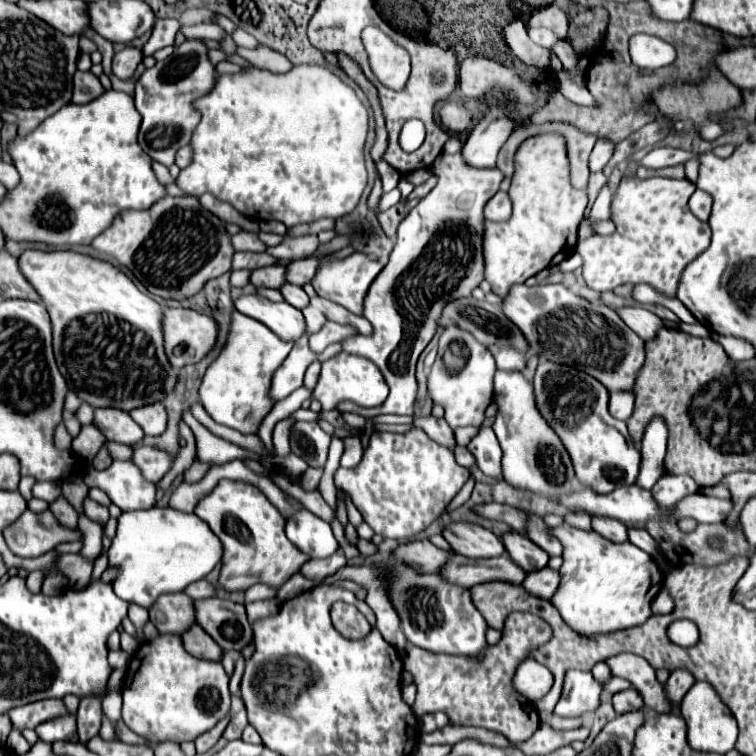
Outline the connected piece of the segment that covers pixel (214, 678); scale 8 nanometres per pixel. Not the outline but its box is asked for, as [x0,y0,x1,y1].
[123,635,229,743]

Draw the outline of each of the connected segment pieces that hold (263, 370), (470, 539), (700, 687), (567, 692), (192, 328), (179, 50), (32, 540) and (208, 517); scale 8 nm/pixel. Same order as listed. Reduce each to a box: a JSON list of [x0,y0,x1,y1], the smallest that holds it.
[[199,311,293,435],[441,521,505,559],[681,683,737,755],[555,671,601,717],[163,309,217,369],[135,39,217,167],[5,509,83,559],[195,479,309,593]]

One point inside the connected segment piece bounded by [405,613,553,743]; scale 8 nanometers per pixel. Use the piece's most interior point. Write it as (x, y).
(479, 692)

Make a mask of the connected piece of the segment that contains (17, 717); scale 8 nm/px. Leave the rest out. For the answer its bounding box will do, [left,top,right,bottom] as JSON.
[7,699,67,755]

